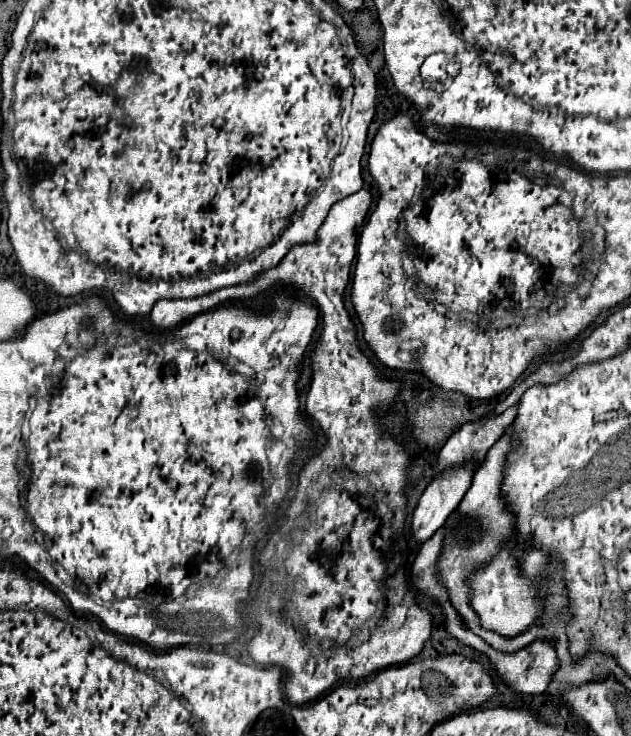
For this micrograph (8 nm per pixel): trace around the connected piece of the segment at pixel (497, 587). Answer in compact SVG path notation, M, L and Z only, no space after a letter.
M501 551L489 567L479 571L471 581L473 597L471 605L477 611L483 627L493 629L501 635L519 635L525 631L539 615L539 601L537 601L537 589L519 575L517 563L509 551Z

